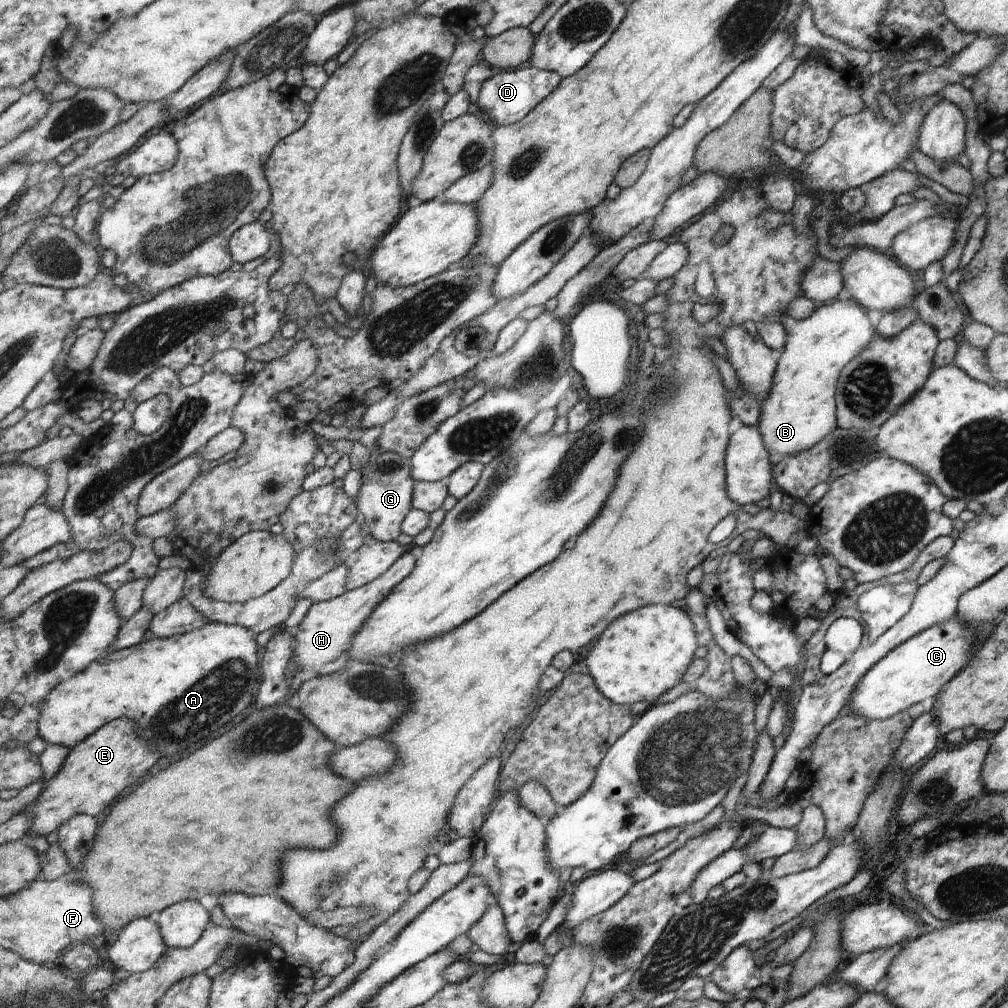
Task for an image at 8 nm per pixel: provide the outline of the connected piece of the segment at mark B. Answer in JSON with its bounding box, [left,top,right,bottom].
[752,298,875,460]

